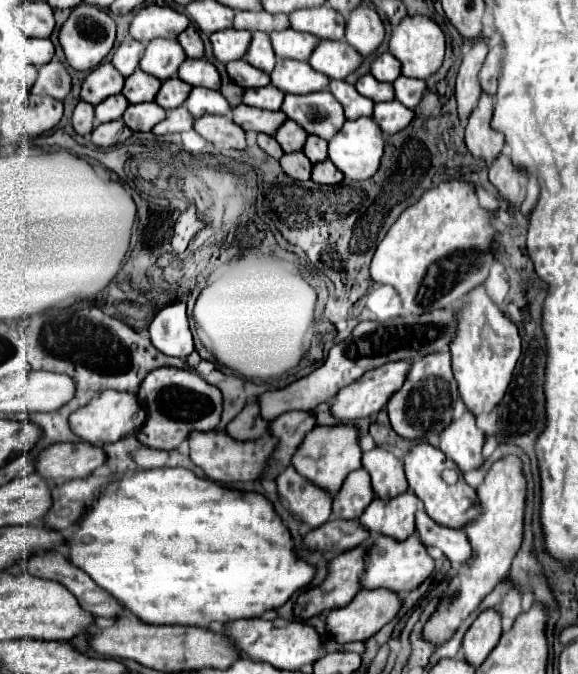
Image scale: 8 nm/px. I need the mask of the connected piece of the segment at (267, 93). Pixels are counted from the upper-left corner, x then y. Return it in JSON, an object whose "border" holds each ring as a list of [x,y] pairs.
{"border":[[[272,84],[264,86],[264,88],[248,88],[242,94],[244,104],[254,106],[254,108],[262,108],[262,110],[280,110],[282,98],[284,98],[284,92]]]}

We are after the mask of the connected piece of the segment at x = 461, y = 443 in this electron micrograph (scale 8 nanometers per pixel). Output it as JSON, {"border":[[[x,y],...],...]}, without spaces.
{"border":[[[466,410],[460,418],[454,418],[450,426],[440,432],[440,450],[454,460],[462,472],[482,466],[482,446],[484,432],[478,430],[476,418],[470,410]]]}

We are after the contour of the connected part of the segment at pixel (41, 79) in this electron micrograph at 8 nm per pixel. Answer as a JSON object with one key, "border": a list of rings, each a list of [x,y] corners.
{"border":[[[50,60],[48,64],[38,68],[38,78],[32,86],[32,94],[64,100],[68,92],[70,92],[70,76],[62,62]]]}

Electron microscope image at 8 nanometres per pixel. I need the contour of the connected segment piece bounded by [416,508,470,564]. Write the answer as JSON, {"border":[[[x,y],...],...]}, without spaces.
{"border":[[[420,508],[416,512],[416,530],[426,546],[440,548],[452,564],[462,564],[470,558],[470,542],[462,528],[442,526]]]}

